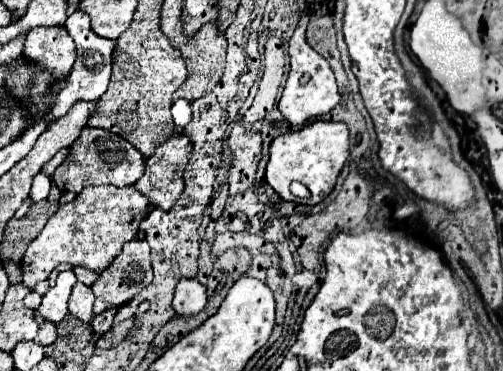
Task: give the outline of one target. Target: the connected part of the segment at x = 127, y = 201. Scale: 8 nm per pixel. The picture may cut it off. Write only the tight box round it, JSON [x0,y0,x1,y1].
[22,186,148,310]

